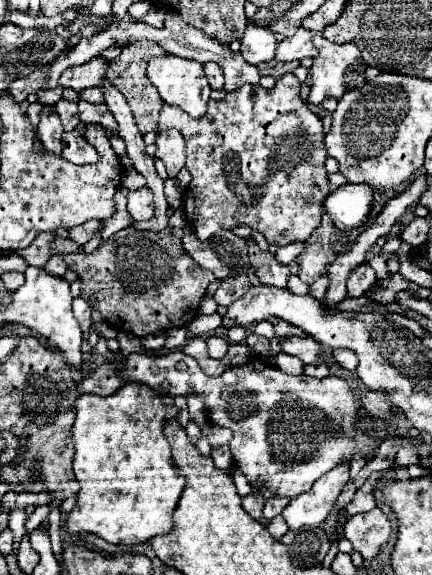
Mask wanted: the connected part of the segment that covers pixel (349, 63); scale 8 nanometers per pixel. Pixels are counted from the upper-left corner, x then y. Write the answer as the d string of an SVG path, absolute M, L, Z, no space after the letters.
M320 34L314 36L314 44L320 50L320 54L318 54L318 58L314 58L314 66L310 68L310 86L312 86L310 104L318 104L324 98L336 98L338 100L338 98L342 98L344 92L358 88L366 82L366 76L364 76L366 64L362 62L358 46L354 46L350 42L348 44L332 44L326 38L322 38Z

